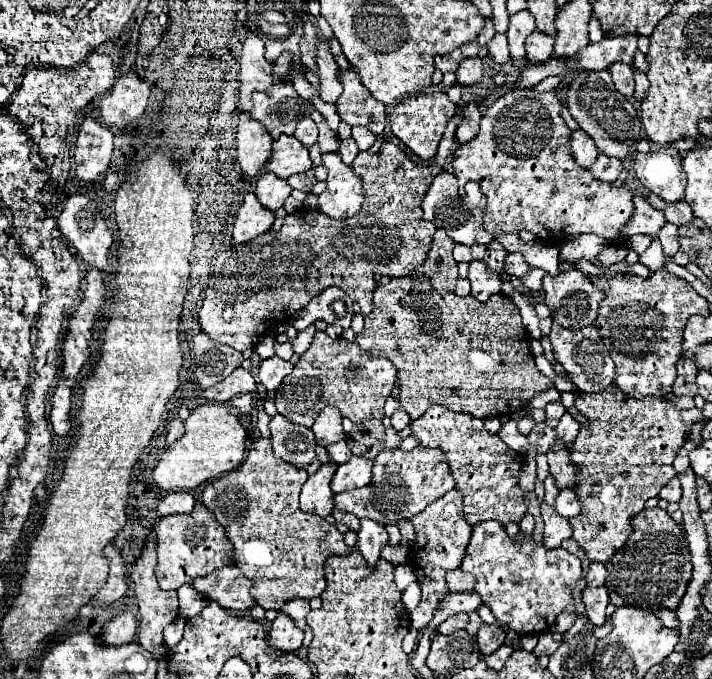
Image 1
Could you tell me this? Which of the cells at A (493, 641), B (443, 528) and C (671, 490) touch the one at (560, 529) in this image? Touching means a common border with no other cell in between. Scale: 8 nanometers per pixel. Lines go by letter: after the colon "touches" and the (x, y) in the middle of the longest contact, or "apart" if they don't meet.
A: apart
B: apart
C: apart

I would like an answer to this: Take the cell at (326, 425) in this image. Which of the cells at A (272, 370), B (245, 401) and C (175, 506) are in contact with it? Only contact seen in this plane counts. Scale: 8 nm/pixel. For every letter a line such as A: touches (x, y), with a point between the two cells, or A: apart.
A: apart
B: apart
C: apart

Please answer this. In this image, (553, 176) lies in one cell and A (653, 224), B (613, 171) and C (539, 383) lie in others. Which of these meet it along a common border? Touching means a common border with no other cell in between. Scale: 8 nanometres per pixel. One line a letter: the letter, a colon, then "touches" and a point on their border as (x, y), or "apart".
A: touches (630, 218)
B: touches (596, 178)
C: apart

